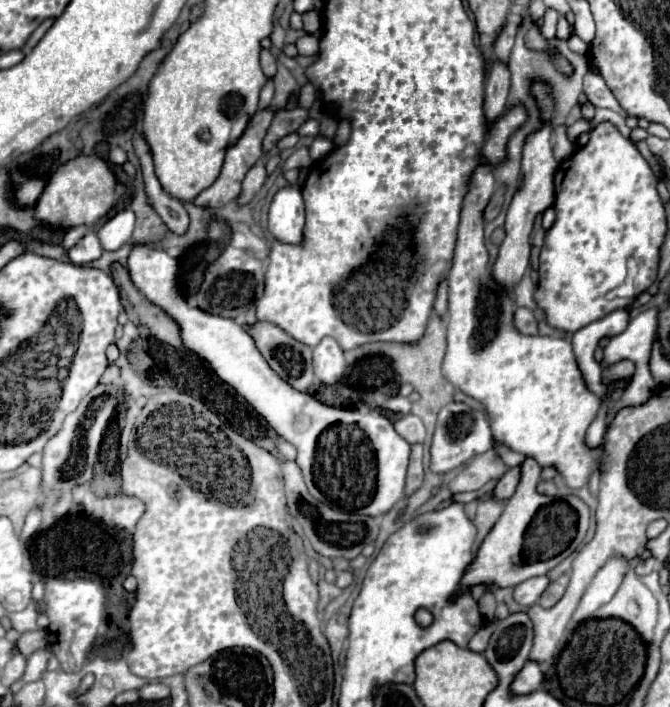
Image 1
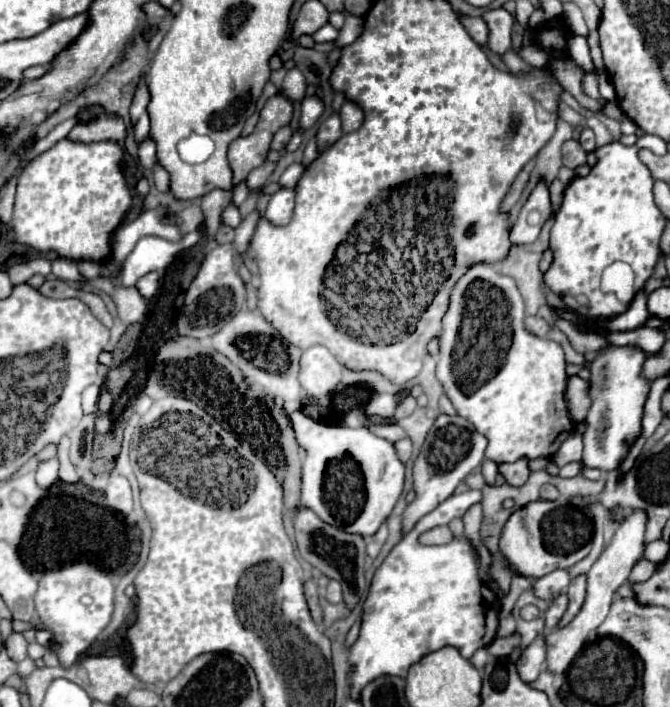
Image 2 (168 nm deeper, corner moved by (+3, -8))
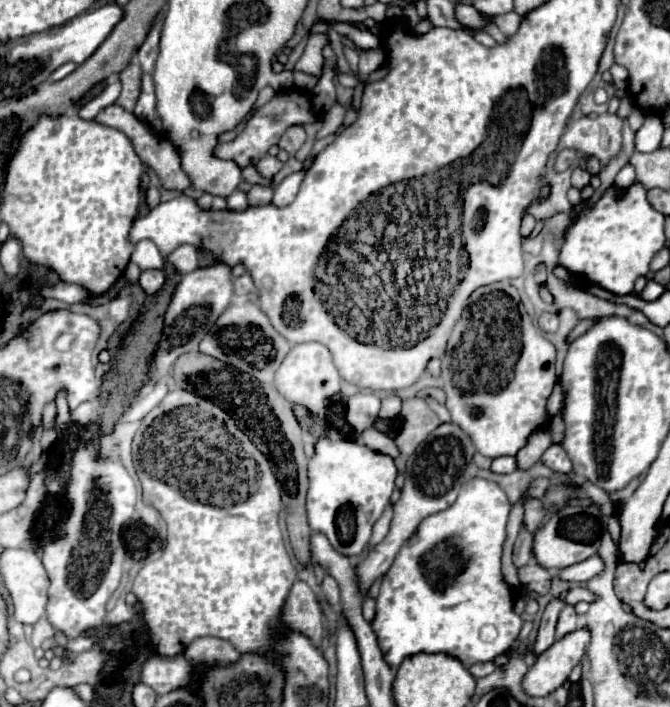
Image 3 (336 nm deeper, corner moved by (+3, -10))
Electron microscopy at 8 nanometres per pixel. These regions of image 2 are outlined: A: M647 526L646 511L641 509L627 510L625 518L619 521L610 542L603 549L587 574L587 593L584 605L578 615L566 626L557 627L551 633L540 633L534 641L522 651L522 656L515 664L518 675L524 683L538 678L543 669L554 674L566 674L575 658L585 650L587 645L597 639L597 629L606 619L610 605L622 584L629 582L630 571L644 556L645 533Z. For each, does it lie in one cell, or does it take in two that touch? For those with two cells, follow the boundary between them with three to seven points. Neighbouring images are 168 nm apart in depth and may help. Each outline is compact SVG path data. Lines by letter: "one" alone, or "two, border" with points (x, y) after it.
A: two, border (546, 633), (544, 635), (546, 644), (545, 668)

